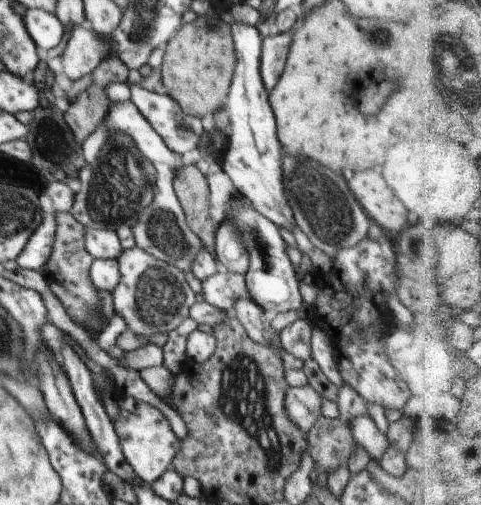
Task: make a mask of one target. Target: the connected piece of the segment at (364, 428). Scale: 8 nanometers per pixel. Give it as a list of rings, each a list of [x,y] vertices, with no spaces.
[[[368,415],[353,417],[349,427],[353,439],[364,447],[371,458],[379,461],[390,444],[387,435],[378,431],[374,421]]]

